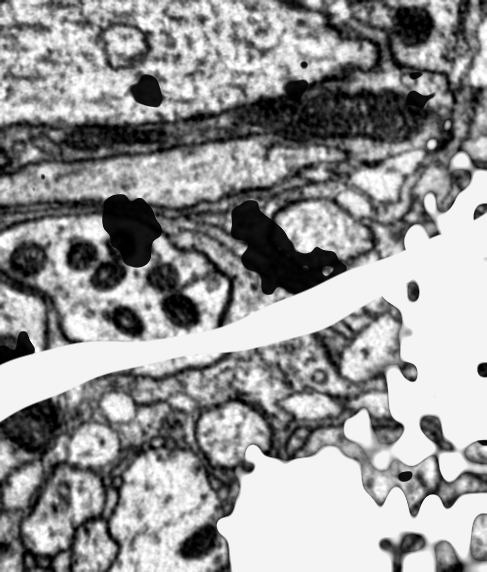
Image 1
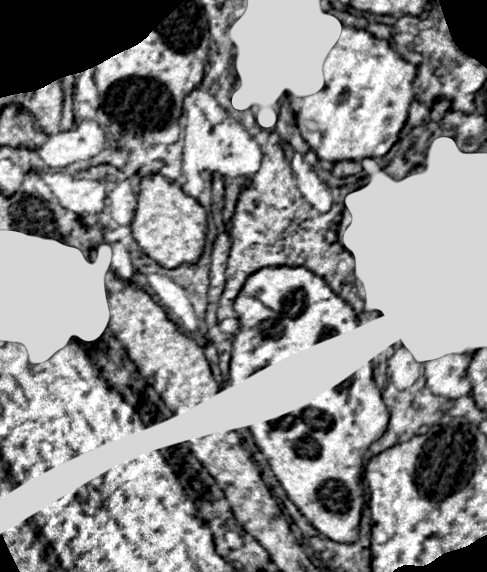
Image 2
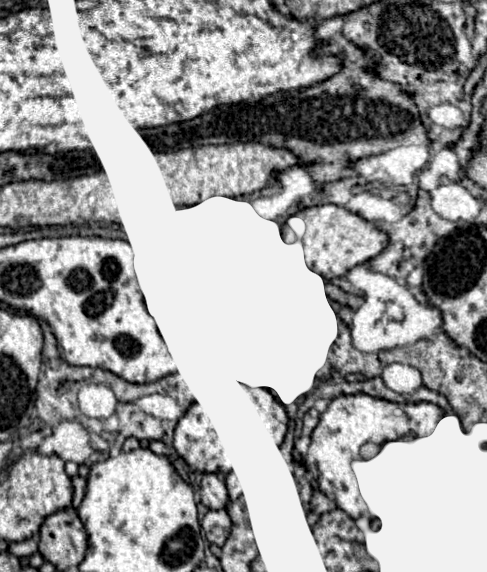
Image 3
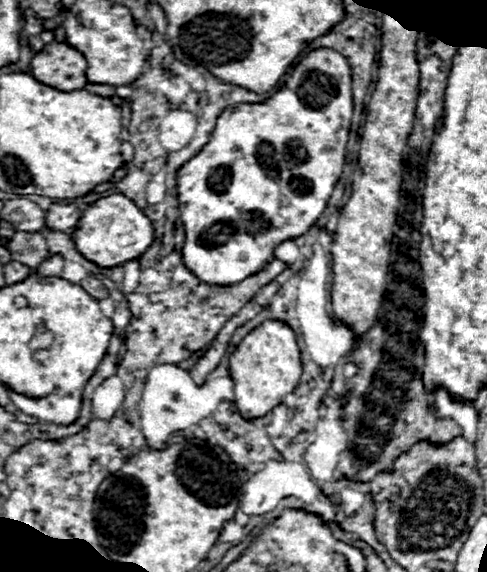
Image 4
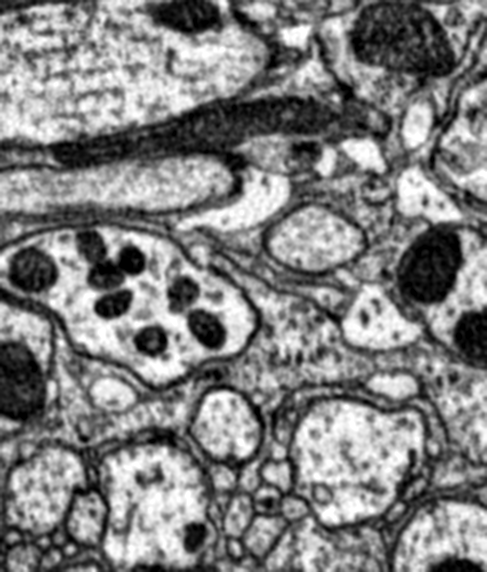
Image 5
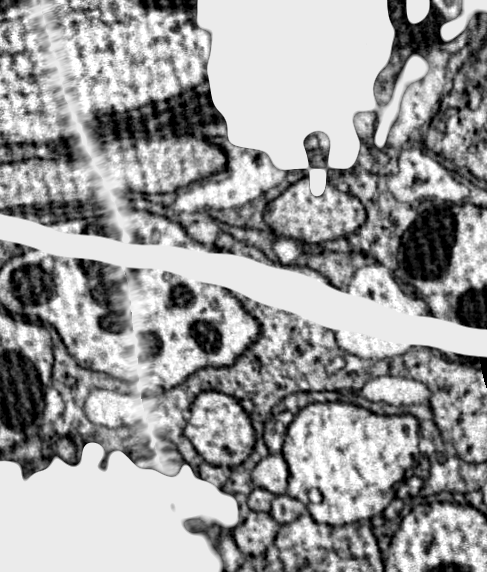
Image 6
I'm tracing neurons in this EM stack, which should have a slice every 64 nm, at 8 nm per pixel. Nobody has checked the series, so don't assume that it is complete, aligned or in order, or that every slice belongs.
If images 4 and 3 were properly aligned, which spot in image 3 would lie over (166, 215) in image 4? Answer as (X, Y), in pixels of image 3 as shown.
(178, 389)

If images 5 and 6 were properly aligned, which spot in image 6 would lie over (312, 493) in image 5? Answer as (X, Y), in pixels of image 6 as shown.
(307, 496)

